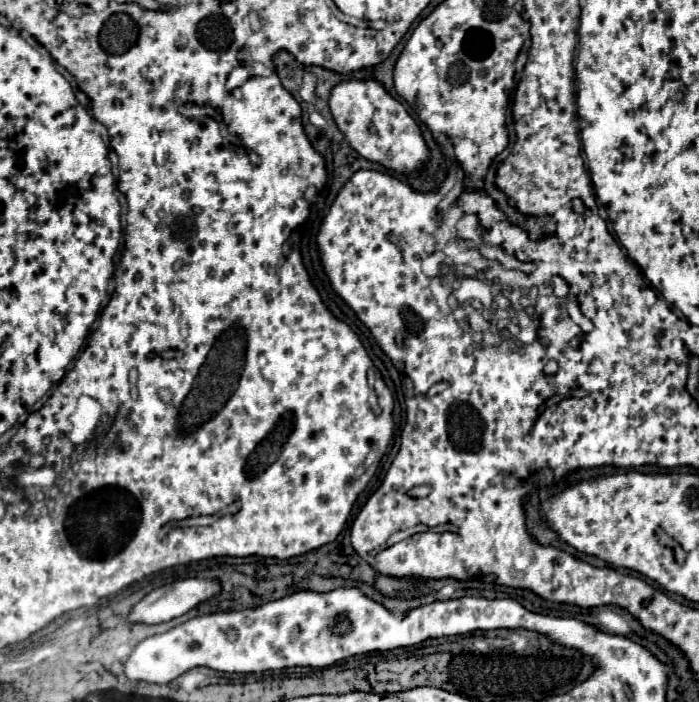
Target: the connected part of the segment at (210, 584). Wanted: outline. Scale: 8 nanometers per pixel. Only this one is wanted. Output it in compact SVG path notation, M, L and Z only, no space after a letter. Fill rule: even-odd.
M207 578L177 580L173 584L153 590L139 604L135 604L129 614L129 622L143 622L143 624L169 622L171 618L183 616L201 602L215 598L219 592L221 592L219 580Z

